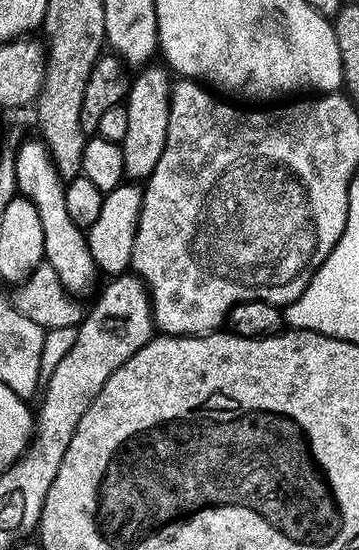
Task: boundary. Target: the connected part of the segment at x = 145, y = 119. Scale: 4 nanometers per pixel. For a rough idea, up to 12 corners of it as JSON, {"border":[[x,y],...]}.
{"border":[[167,67],[135,73],[124,109],[122,166],[151,176],[170,126]]}

